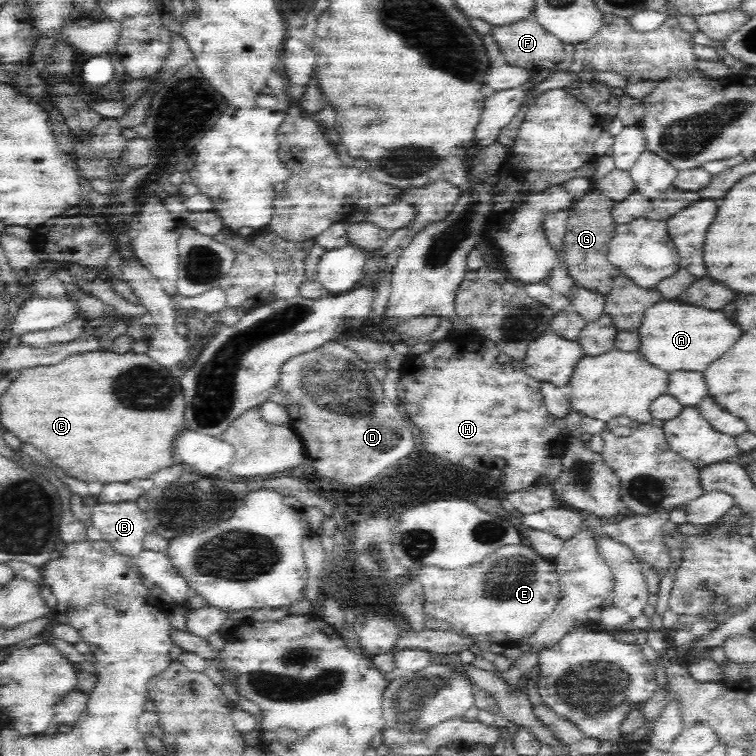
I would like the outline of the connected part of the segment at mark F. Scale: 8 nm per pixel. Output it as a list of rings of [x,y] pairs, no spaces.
[[[532,16],[508,24],[494,24],[491,26],[491,35],[508,64],[524,67],[532,73],[557,65],[565,54],[559,38],[542,28]]]

